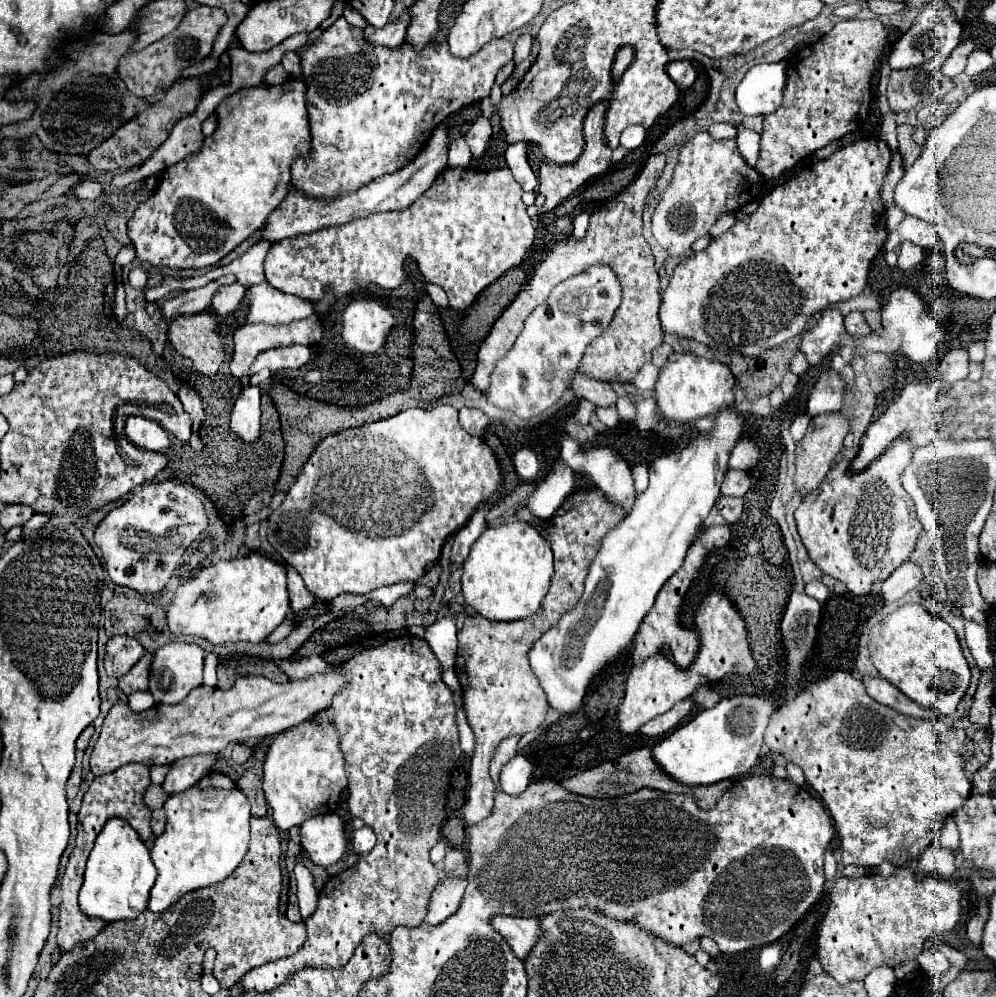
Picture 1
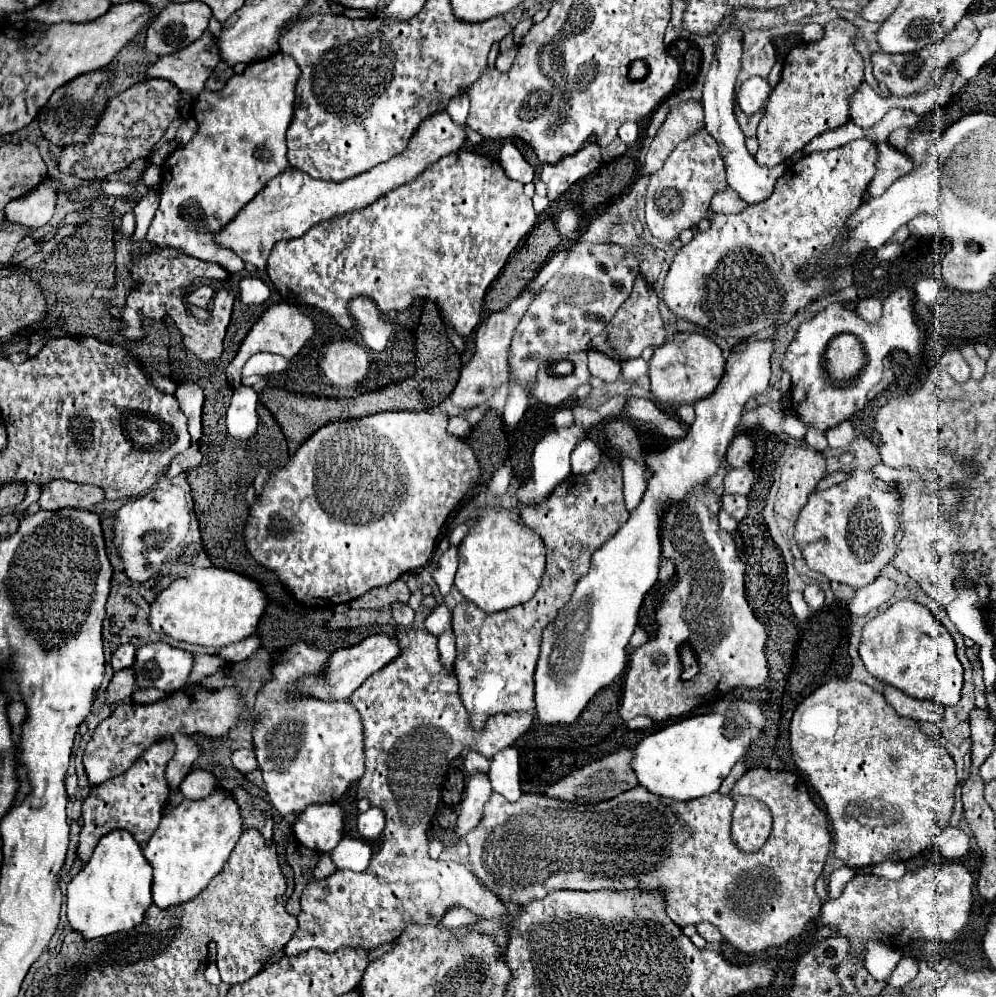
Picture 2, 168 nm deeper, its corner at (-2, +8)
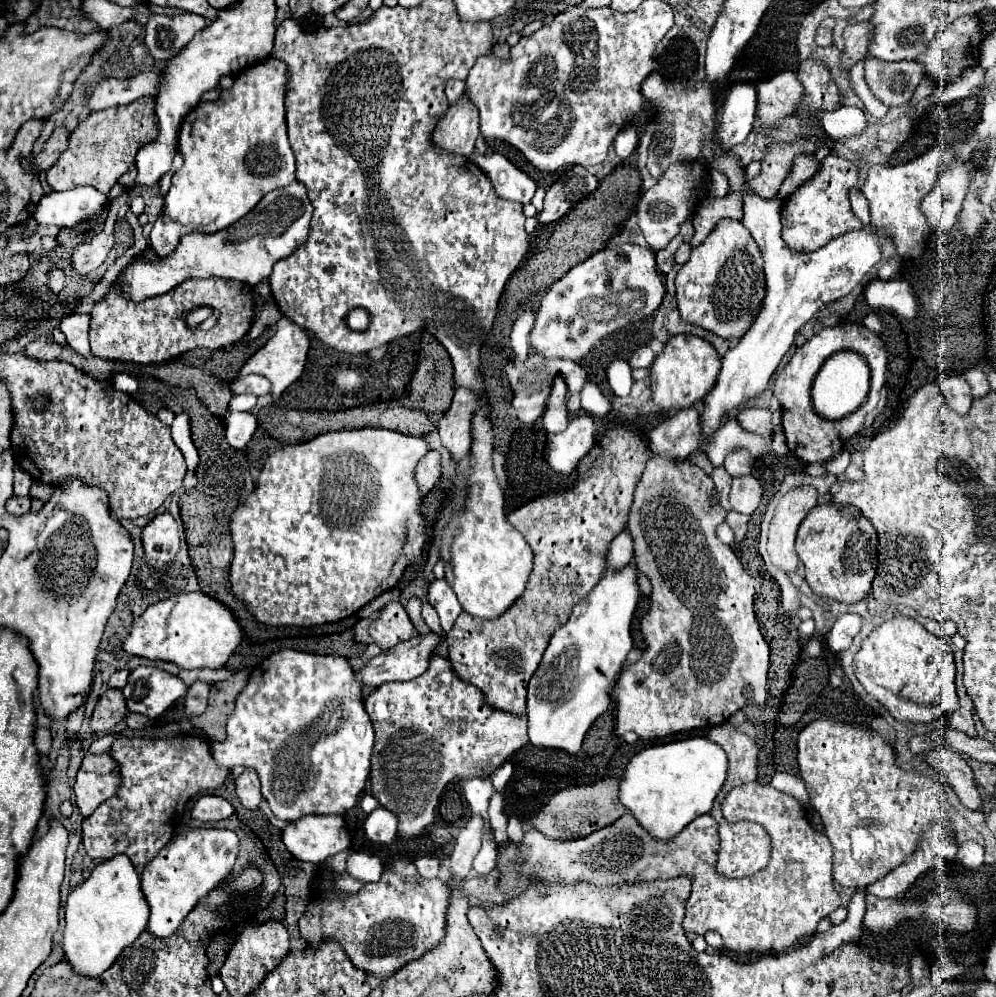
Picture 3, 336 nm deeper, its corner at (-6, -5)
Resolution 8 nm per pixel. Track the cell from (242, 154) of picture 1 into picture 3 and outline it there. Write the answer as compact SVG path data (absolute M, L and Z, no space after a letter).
M267 58L257 62L241 74L233 76L233 86L223 90L213 102L201 102L185 116L179 130L179 154L183 156L183 166L173 174L173 184L165 196L163 212L155 220L151 230L151 248L157 256L169 256L179 244L183 234L189 232L217 232L231 226L243 218L261 196L275 188L283 188L295 180L295 156L287 140L287 120L285 120L285 84L287 70L285 62Z

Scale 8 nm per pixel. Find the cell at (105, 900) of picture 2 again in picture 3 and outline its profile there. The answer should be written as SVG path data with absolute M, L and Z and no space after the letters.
M123 854L99 864L93 874L71 890L65 904L63 954L73 972L85 978L103 974L123 948L131 946L145 930L149 920L149 904L141 892L141 880Z

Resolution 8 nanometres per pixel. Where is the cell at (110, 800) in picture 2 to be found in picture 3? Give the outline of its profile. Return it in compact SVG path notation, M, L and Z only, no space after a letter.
M119 734L109 748L109 756L119 766L121 786L113 798L105 800L89 818L83 820L83 846L95 860L109 860L117 854L125 854L135 866L145 866L151 858L155 858L155 854L159 854L159 850L169 842L173 830L179 826L185 804L199 790L219 788L231 774L231 768L219 766L213 760L211 748L205 740L189 734L179 734L175 738L127 738Z

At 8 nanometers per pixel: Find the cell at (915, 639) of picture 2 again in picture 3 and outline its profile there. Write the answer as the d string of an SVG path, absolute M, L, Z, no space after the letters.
M905 616L883 622L863 640L861 650L853 656L853 672L863 688L875 700L879 700L895 720L903 724L929 724L943 714L951 714L959 706L955 694L955 664L951 646L929 634L919 622Z

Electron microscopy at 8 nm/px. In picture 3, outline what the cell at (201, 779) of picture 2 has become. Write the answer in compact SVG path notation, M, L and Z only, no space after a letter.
M201 796L195 806L193 806L193 812L191 816L199 822L219 822L219 820L225 820L233 814L233 806L225 800L225 798L219 798L219 796Z

